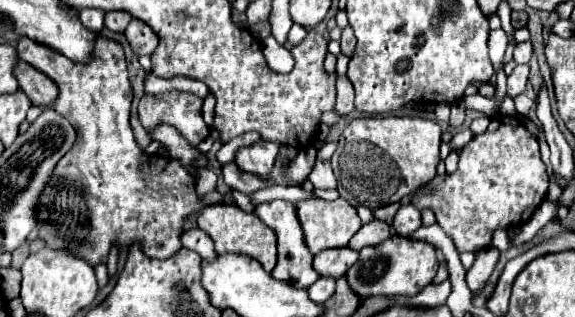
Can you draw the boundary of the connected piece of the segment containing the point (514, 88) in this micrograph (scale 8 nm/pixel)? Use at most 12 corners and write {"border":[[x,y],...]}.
{"border":[[517,65],[507,77],[507,97],[525,91],[529,65]]}

